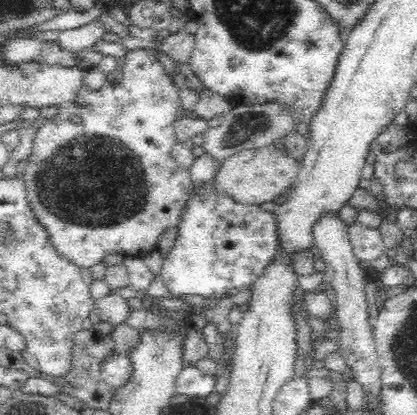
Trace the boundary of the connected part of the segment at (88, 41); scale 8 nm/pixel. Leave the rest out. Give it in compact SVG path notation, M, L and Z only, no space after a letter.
M94 19L92 23L86 23L76 29L59 32L57 41L60 42L62 48L68 51L82 51L82 49L92 49L96 43L104 41L106 33L108 33L106 25Z

